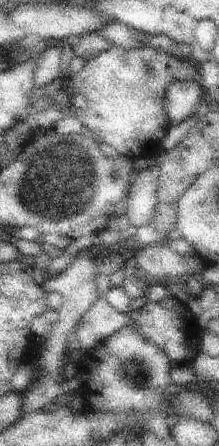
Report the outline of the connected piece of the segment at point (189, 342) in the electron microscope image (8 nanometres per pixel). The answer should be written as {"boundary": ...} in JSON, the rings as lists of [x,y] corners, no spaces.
{"boundary":[[[175,297],[163,299],[161,303],[151,303],[145,301],[141,311],[137,311],[133,325],[137,327],[139,335],[151,343],[155,343],[173,365],[183,365],[183,363],[193,363],[195,357],[201,353],[199,347],[199,337],[203,333],[199,321],[195,319],[195,309],[189,305],[183,305]]]}

